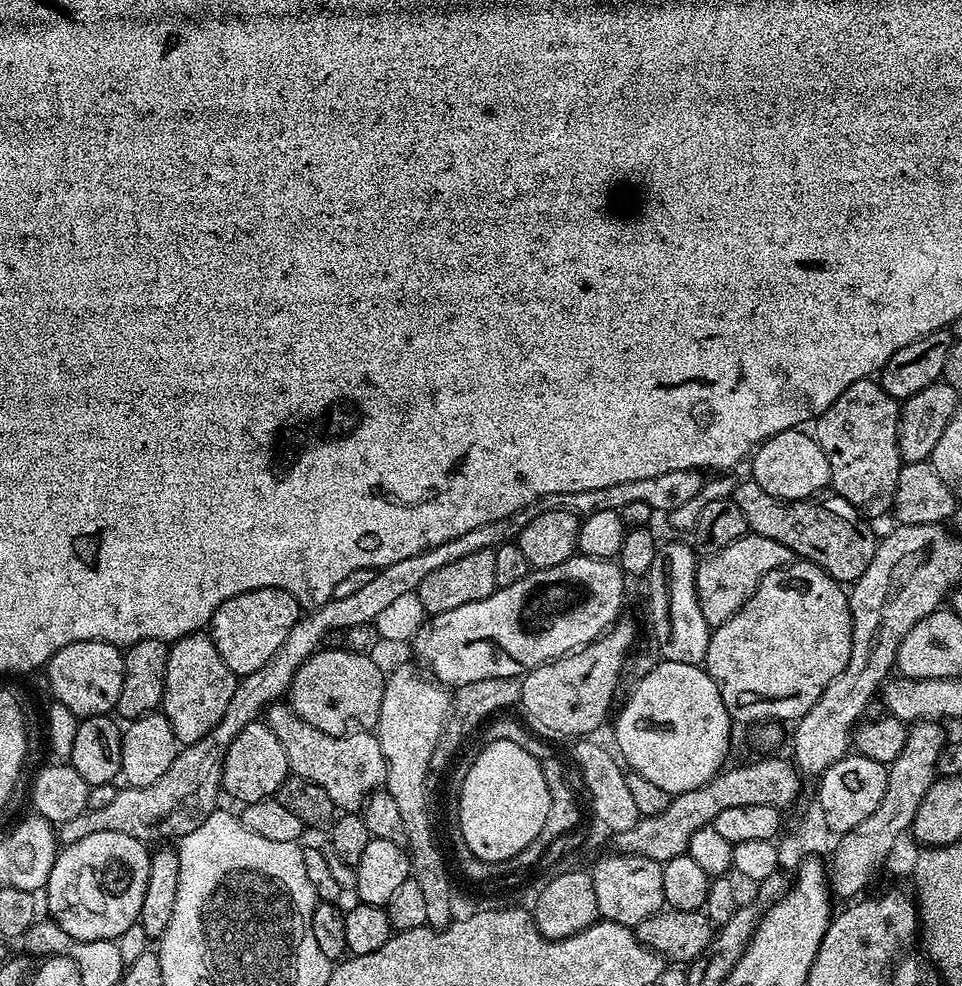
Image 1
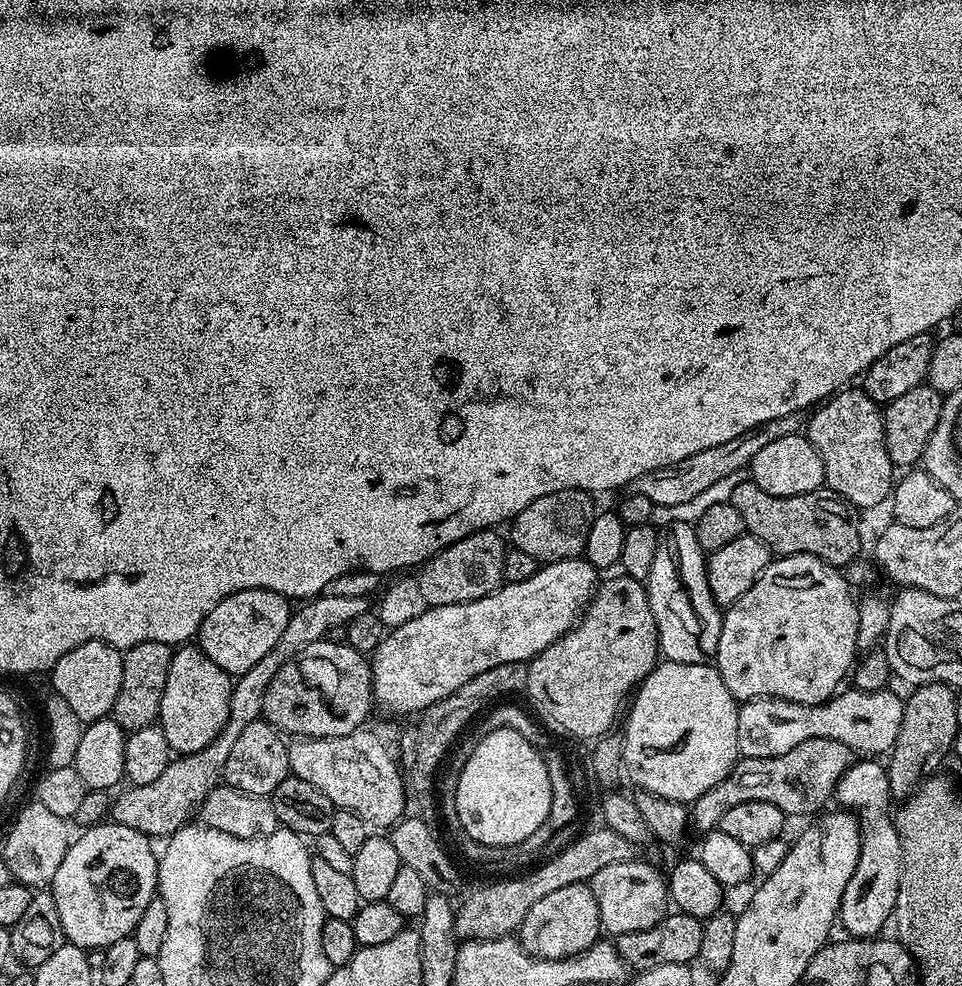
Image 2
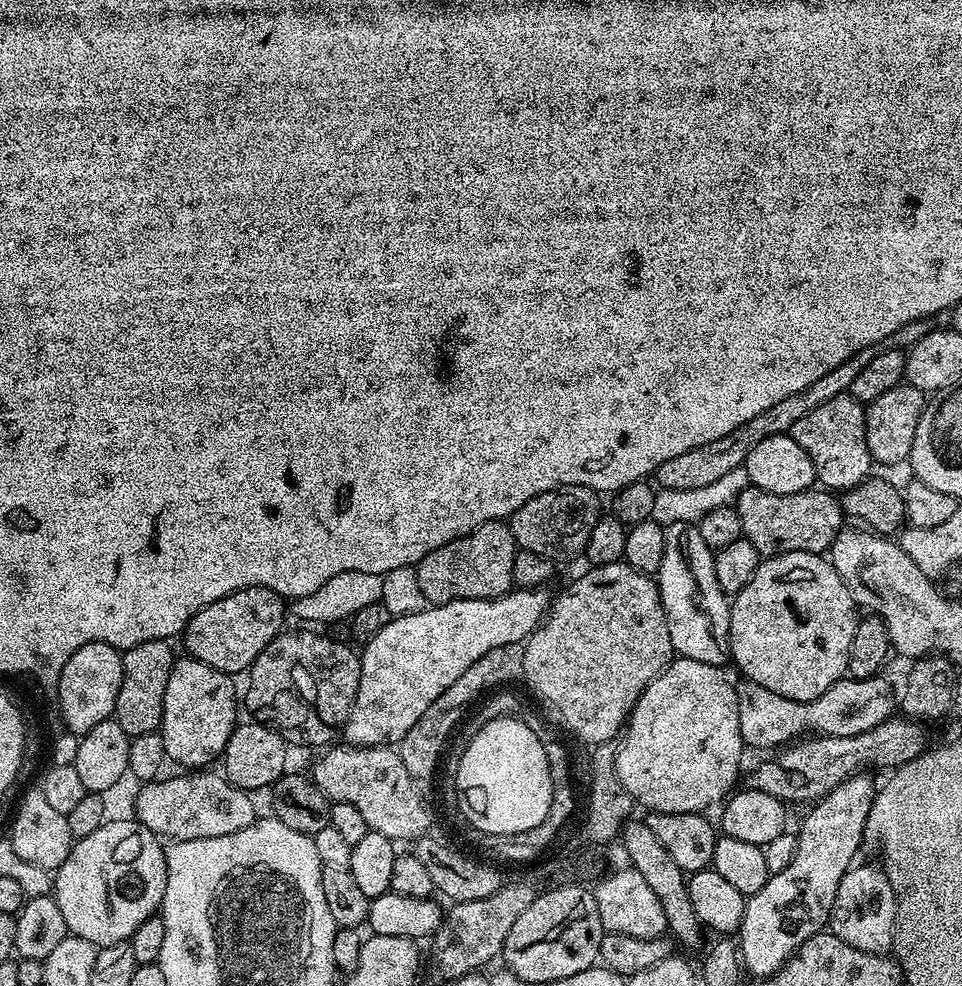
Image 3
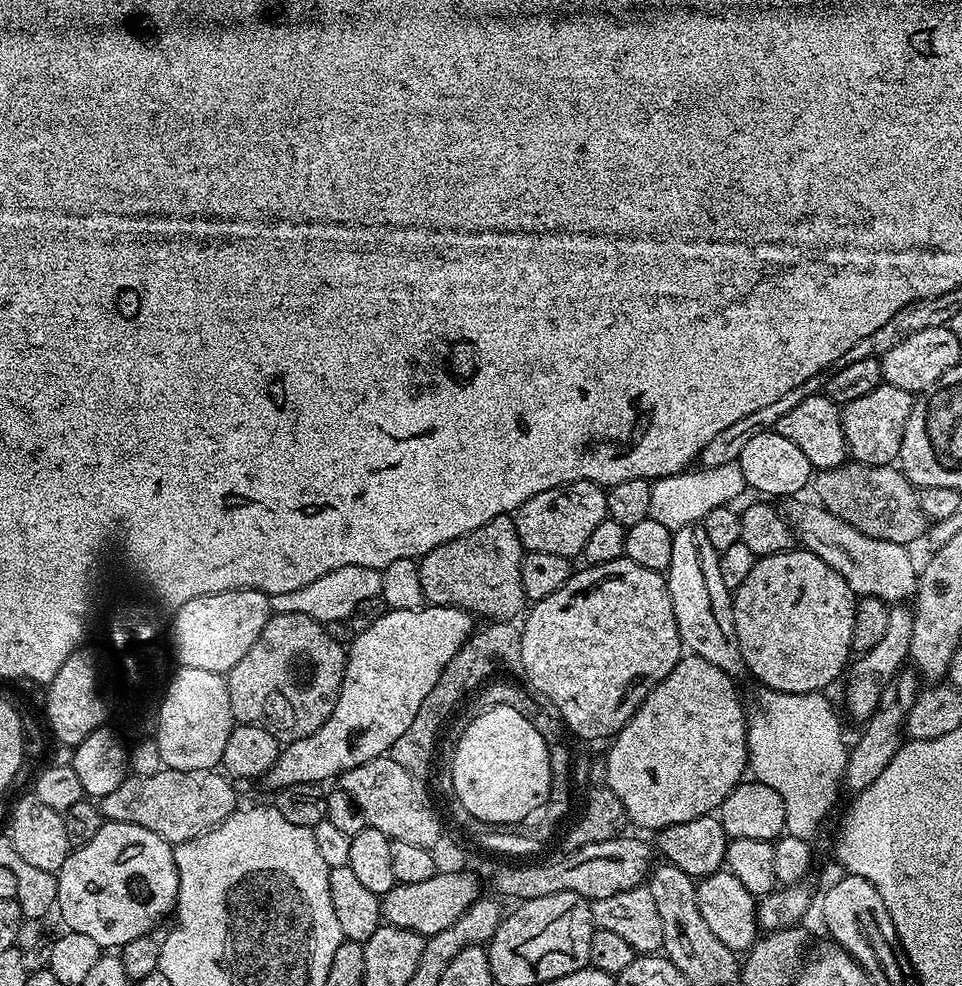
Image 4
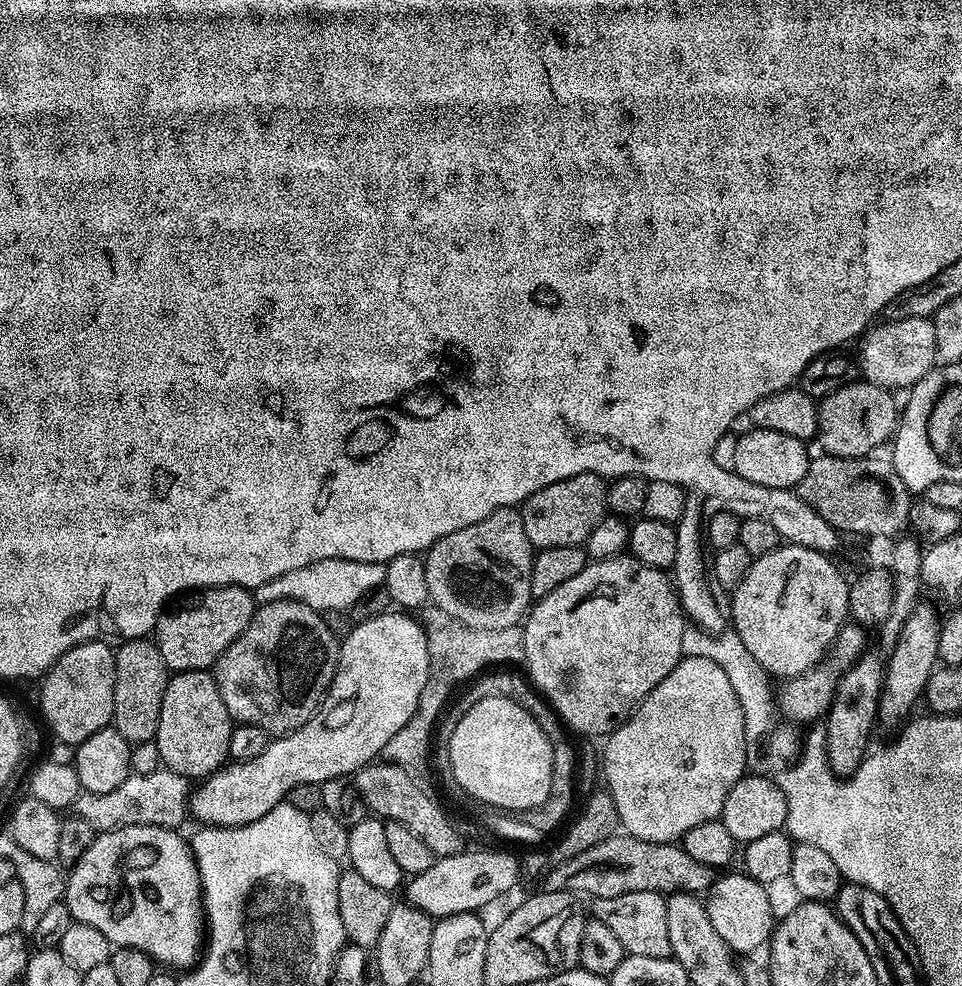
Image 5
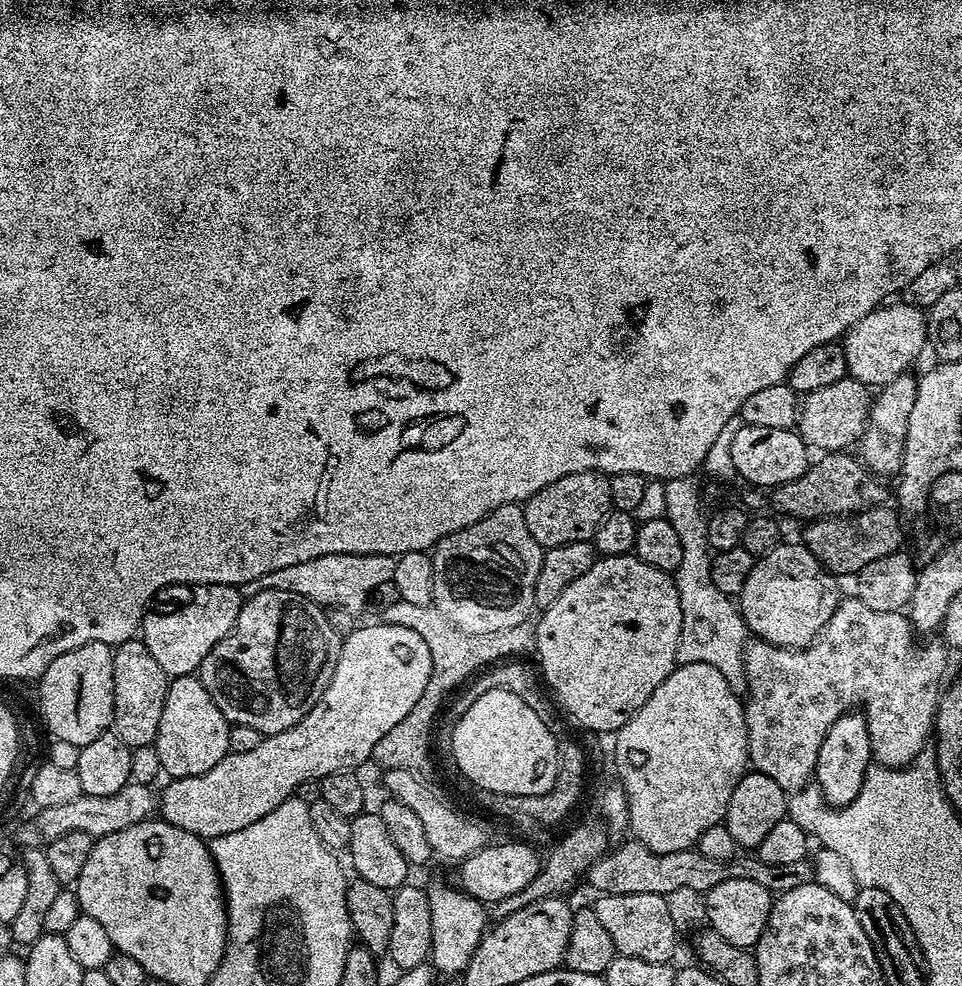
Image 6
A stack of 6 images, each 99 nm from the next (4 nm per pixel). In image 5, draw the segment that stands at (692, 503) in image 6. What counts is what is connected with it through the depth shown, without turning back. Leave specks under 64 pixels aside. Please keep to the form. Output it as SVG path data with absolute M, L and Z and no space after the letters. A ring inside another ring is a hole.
M695 626L685 627L682 634L682 650L684 656L694 658L710 658L710 662L718 662L722 666L726 678L730 678L730 686L734 686L734 695L744 711L744 729L749 741L756 742L759 736L767 737L773 731L772 719L778 716L778 705L774 699L774 686L772 688L770 677L757 660L746 650L742 638L738 638L735 630L725 630L719 634L703 632Z

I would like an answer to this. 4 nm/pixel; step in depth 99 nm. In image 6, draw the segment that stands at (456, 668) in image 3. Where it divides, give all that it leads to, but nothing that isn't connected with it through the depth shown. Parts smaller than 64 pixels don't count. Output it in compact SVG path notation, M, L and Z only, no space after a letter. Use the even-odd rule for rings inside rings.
M383 622L354 629L348 637L343 637L338 662L326 690L294 727L261 738L258 746L247 754L229 752L222 762L218 762L218 766L214 766L214 770L206 770L206 774L169 779L164 793L161 791L158 796L159 815L168 824L190 830L190 834L208 842L222 834L234 834L234 830L242 830L250 826L250 822L258 822L258 818L266 818L266 814L293 795L302 782L319 780L326 774L356 770L359 764L369 763L382 734L398 726L398 722L414 710L414 702L422 698L422 690L426 690L431 673L430 650L424 639L414 634L414 630Z

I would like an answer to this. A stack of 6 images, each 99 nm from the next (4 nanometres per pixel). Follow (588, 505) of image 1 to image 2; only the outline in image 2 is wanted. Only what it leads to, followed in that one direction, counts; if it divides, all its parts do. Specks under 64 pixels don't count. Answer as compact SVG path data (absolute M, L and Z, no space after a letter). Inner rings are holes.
M804 412L786 414L786 418L774 418L770 422L751 428L749 432L738 438L718 442L718 446L709 446L707 450L698 450L698 454L690 454L690 458L682 458L682 462L674 462L670 466L650 470L646 474L638 474L638 478L632 480L631 491L650 498L650 502L657 509L680 508L683 504L698 499L703 492L710 491L715 484L720 484L723 480L728 479L731 481L737 475L735 472L739 468L747 469L751 465L754 454L758 454L758 450L762 450L762 446L776 441L777 438L797 435L805 427L805 424Z

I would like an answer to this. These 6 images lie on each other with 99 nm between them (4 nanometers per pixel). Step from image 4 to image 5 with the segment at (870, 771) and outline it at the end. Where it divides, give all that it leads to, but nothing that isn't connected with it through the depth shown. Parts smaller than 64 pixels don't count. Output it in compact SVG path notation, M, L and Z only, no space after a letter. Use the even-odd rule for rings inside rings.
M925 602L917 604L910 614L897 644L890 651L884 666L884 689L880 692L880 701L876 719L893 730L899 729L913 715L912 707L921 703L924 689L934 671L938 668L938 638L940 637L941 617L932 613ZM912 712L912 713L911 713Z

